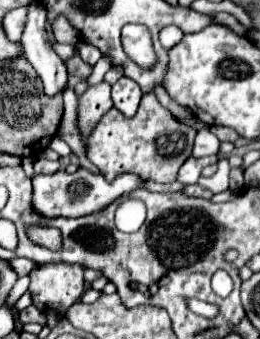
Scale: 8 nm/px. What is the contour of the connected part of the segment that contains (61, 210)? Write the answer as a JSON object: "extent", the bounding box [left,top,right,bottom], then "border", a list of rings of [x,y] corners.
{"extent":[32,168,142,218],"border":[[[78,168],[74,174],[66,174],[66,172],[54,172],[54,174],[34,174],[32,184],[34,184],[34,192],[32,192],[32,208],[46,218],[80,218],[80,216],[88,216],[92,212],[100,212],[106,206],[110,206],[114,200],[118,200],[120,196],[140,190],[142,188],[142,176],[140,174],[132,174],[132,172],[124,172],[118,174],[112,182],[106,180],[104,174],[94,174],[86,168]]]}

